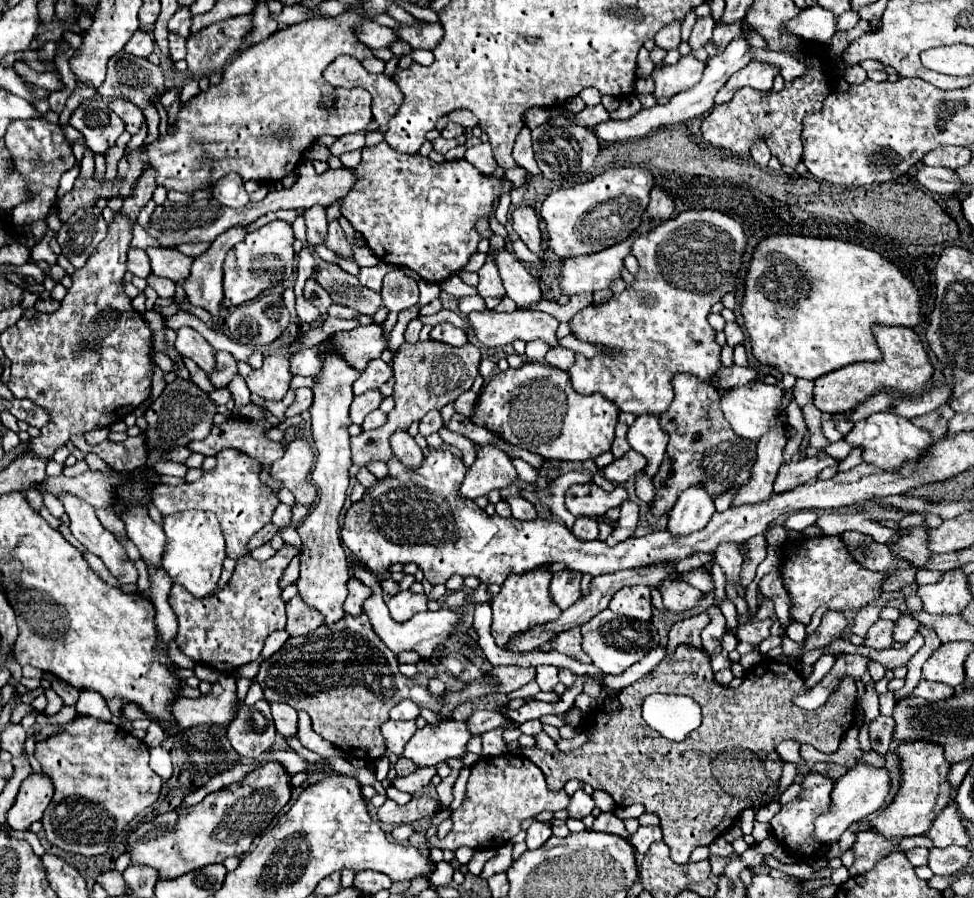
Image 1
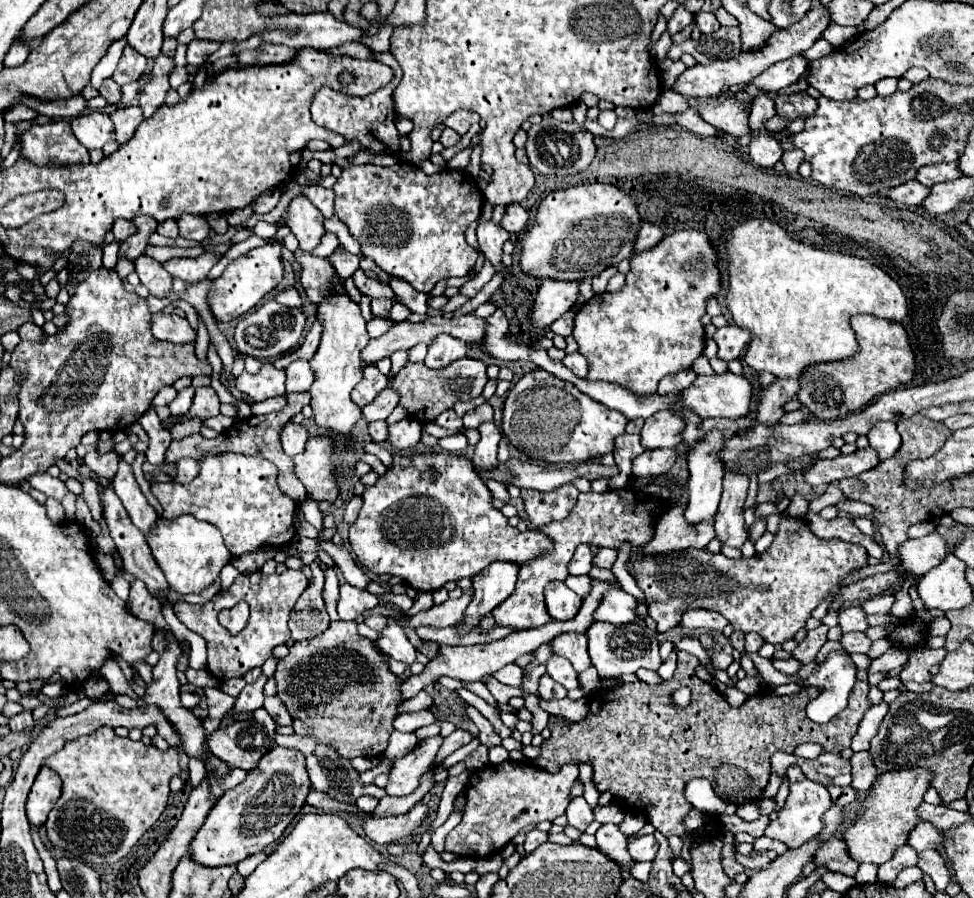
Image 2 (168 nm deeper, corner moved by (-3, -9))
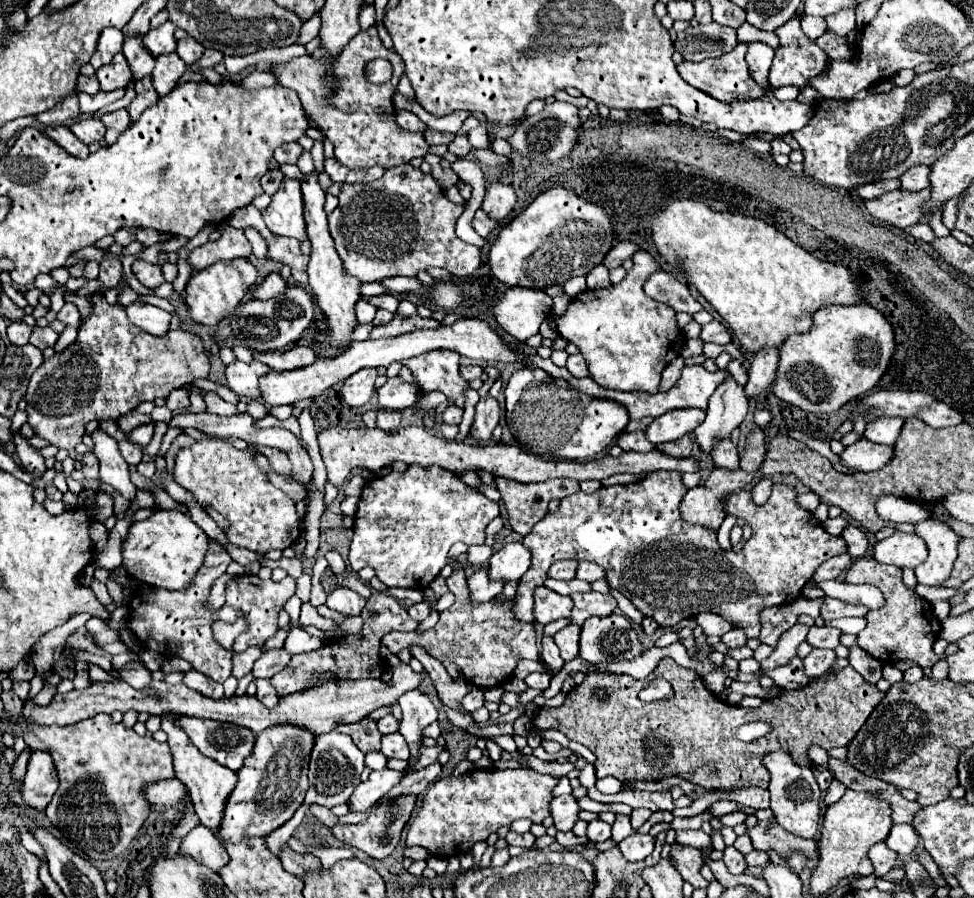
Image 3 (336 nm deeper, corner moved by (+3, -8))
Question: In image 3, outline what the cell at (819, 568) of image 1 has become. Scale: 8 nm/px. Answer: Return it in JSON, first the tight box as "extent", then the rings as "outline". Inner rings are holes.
{"extent":[513,471,847,637],"outline":[[[655,471],[653,477],[629,485],[601,487],[595,493],[577,491],[559,503],[557,513],[547,513],[529,535],[523,537],[523,545],[531,551],[531,567],[519,579],[519,589],[513,601],[513,615],[519,621],[535,623],[533,615],[533,589],[541,585],[549,575],[549,569],[559,559],[577,559],[577,561],[595,561],[607,569],[607,581],[613,589],[619,589],[643,615],[649,615],[657,621],[659,627],[673,627],[683,619],[689,619],[701,611],[713,611],[737,623],[747,637],[759,637],[759,613],[765,607],[791,603],[801,595],[805,583],[813,577],[817,567],[847,551],[843,537],[835,537],[823,529],[823,525],[805,509],[795,503],[795,489],[783,483],[775,483],[771,497],[765,505],[753,501],[751,491],[743,489],[733,493],[727,499],[727,513],[735,517],[745,517],[753,529],[753,537],[743,547],[741,553],[725,551],[717,545],[715,533],[711,529],[699,529],[699,525],[687,525],[679,517],[679,501],[687,489],[681,483],[679,473],[675,471]]]}

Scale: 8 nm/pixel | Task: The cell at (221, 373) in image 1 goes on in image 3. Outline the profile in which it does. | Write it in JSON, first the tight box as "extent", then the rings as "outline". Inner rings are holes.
{"extent":[127,423,155,445],"outline":[[[147,423],[147,425],[139,425],[135,427],[127,437],[137,443],[137,445],[149,445],[149,441],[153,439],[153,433],[155,433],[155,423]]]}

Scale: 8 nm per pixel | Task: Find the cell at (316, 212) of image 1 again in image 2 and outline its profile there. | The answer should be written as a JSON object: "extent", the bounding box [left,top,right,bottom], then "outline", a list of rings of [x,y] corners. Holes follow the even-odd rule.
{"extent":[283,194,325,252],"outline":[[[303,194],[295,196],[283,212],[285,224],[299,240],[299,248],[311,252],[325,234],[323,228],[323,214],[311,204],[311,200]]]}

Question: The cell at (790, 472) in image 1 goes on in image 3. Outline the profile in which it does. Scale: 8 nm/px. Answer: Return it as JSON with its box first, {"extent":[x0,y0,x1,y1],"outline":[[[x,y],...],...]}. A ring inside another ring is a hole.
{"extent":[839,439,893,471],"outline":[[[859,439],[857,443],[845,447],[839,455],[841,465],[855,471],[877,471],[891,459],[893,447],[871,443],[867,439]]]}

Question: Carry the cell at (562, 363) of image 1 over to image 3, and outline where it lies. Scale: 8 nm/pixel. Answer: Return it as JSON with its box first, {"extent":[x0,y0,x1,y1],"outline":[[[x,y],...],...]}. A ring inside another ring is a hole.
{"extent":[565,353,589,377],"outline":[[[579,353],[569,355],[565,367],[567,367],[567,371],[569,371],[573,377],[587,377],[587,375],[589,375],[589,373],[587,373],[587,365],[585,365],[585,361],[583,361],[583,357],[581,357]]]}

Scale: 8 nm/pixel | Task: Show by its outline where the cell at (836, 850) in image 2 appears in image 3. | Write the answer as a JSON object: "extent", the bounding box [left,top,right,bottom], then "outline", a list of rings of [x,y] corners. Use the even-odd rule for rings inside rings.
{"extent":[747,819,819,859],"outline":[[[775,819],[759,821],[755,829],[747,831],[753,841],[753,847],[759,851],[777,851],[781,857],[791,857],[795,851],[801,851],[807,859],[819,857],[819,845],[815,839],[803,839],[787,833]]]}

